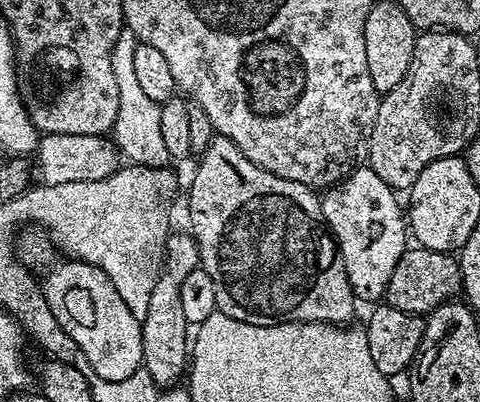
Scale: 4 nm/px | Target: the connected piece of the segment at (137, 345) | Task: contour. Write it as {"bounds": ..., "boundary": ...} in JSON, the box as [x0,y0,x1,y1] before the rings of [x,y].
{"bounds":[42,260,143,381],"boundary":[[[63,260],[57,266],[48,270],[48,275],[42,278],[42,289],[45,294],[46,304],[50,306],[51,312],[57,317],[58,324],[65,329],[67,335],[78,344],[91,367],[98,372],[98,376],[105,380],[122,381],[128,376],[134,375],[136,370],[141,369],[143,358],[143,342],[141,321],[136,319],[130,308],[126,306],[118,291],[111,283],[110,276],[96,267],[93,263],[75,260]]]}

